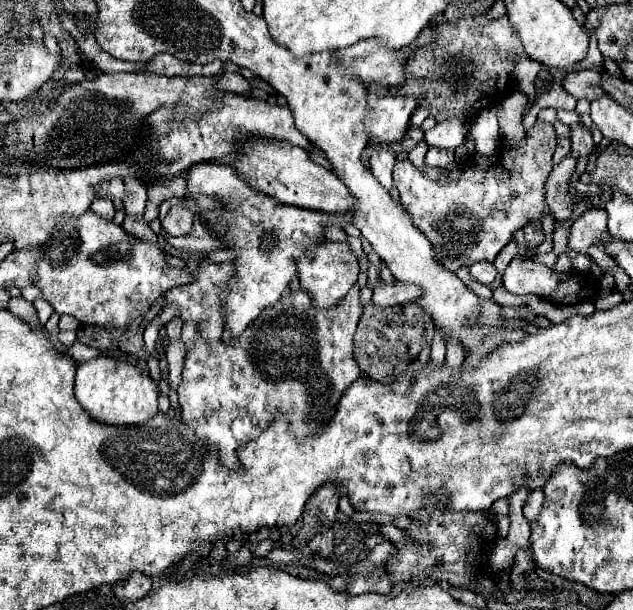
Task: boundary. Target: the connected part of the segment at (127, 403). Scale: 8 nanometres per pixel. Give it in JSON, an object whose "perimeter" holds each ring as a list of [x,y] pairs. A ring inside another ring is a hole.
{"perimeter":[[[96,356],[78,364],[74,394],[88,416],[102,424],[144,424],[158,414],[158,390],[148,372],[140,370],[136,364],[128,364],[110,356]]]}

